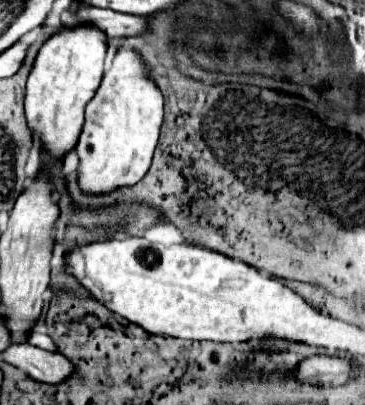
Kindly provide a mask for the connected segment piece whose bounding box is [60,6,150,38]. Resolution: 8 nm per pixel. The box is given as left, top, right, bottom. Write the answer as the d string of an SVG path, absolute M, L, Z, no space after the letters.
M82 8L78 12L78 16L70 16L68 10L62 12L60 16L62 24L72 26L76 22L90 22L94 26L98 26L100 30L104 30L108 34L108 38L128 38L128 36L142 36L148 32L148 24L150 20L142 18L142 16L134 16L134 14L122 14L122 12L114 12L114 10L102 10L102 8Z

